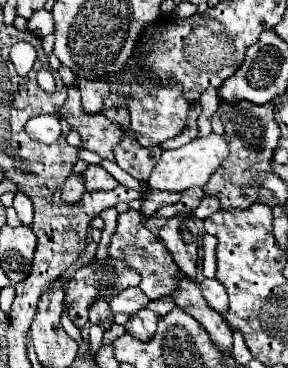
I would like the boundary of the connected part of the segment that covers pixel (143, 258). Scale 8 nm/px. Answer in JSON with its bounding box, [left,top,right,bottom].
[111,210,179,300]

